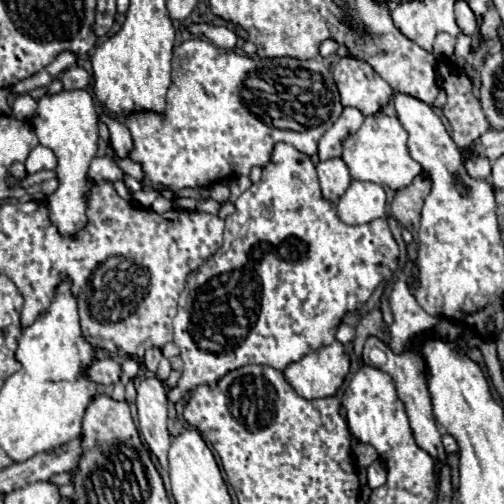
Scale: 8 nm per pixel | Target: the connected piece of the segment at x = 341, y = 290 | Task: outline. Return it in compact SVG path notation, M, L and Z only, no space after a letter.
M276 144L274 148L274 154L272 154L272 160L270 164L262 170L262 180L258 184L252 184L236 202L236 212L230 214L226 218L226 228L224 228L224 244L220 248L220 252L216 252L212 258L208 258L208 262L204 264L204 268L198 270L198 274L190 274L188 278L188 294L182 294L180 296L180 302L178 302L178 314L174 318L174 344L180 348L180 358L182 358L182 376L178 380L178 386L168 390L166 386L166 392L168 392L168 398L172 402L178 402L188 390L194 390L196 386L200 384L216 384L224 374L228 374L230 370L236 370L240 366L246 366L246 364L266 364L266 366L272 366L276 370L284 370L290 362L296 362L300 360L302 356L322 348L322 346L328 346L336 340L336 328L342 320L342 316L346 312L352 312L352 310L358 310L370 296L372 292L378 288L380 282L388 282L396 268L398 268L398 244L396 240L392 238L392 232L386 224L386 219L376 219L364 226L348 226L344 224L338 214L336 214L336 206L328 200L322 198L322 192L320 192L320 186L318 186L318 176L316 176L316 168L312 164L312 160L298 152L296 148L288 146L288 144Z

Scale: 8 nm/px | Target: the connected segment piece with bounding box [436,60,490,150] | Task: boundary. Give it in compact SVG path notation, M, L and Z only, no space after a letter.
M444 60L438 62L436 80L448 94L444 116L452 126L452 140L458 144L458 148L470 150L472 142L490 130L478 98L472 96L472 82L468 76L456 74L456 68Z

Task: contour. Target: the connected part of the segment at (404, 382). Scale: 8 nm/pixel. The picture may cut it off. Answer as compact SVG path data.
M370 336L370 338L366 340L366 344L364 344L364 362L366 362L366 364L370 362L370 360L368 360L368 352L370 352L374 346L380 348L380 350L384 350L386 356L388 356L388 362L382 364L380 368L382 368L386 374L390 374L392 380L394 380L394 384L396 384L398 398L404 402L406 414L408 414L408 418L410 418L410 426L412 426L412 430L414 430L416 444L418 444L420 448L424 448L432 458L436 458L436 460L446 460L446 452L444 452L444 448L442 448L442 440L440 440L440 432L438 432L438 426L436 426L436 418L434 418L434 414L432 414L432 402L430 402L430 396L428 396L428 384L426 384L426 376L424 376L426 364L424 364L424 360L422 360L422 356L416 354L416 352L394 354L382 340Z

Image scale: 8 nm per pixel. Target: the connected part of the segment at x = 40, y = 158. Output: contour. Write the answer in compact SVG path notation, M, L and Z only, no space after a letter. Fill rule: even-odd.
M36 146L32 152L30 152L30 156L28 156L28 160L26 160L26 170L28 170L28 174L34 174L34 172L38 172L38 170L52 170L54 166L56 166L56 154L50 150L50 148L46 148L46 146Z

